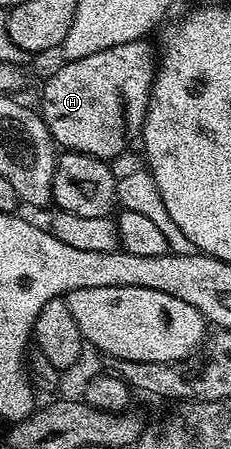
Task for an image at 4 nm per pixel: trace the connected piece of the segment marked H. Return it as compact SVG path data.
M135 39L116 44L106 51L92 53L79 60L62 61L57 71L45 82L41 90L39 113L49 129L54 143L62 151L89 154L92 158L111 160L130 145L129 137L136 135L145 122L145 110L149 106L149 93L155 73L155 46L149 40Z

